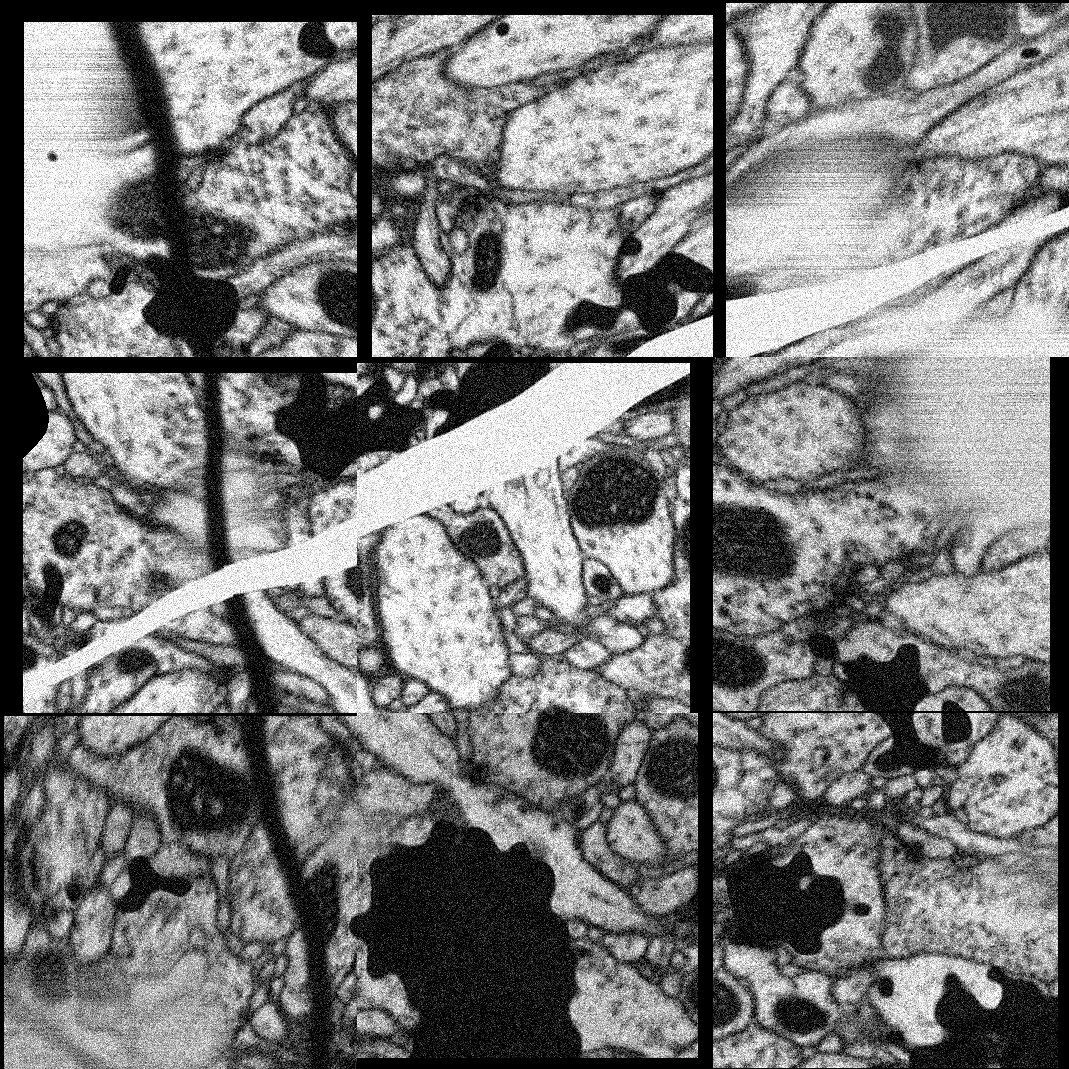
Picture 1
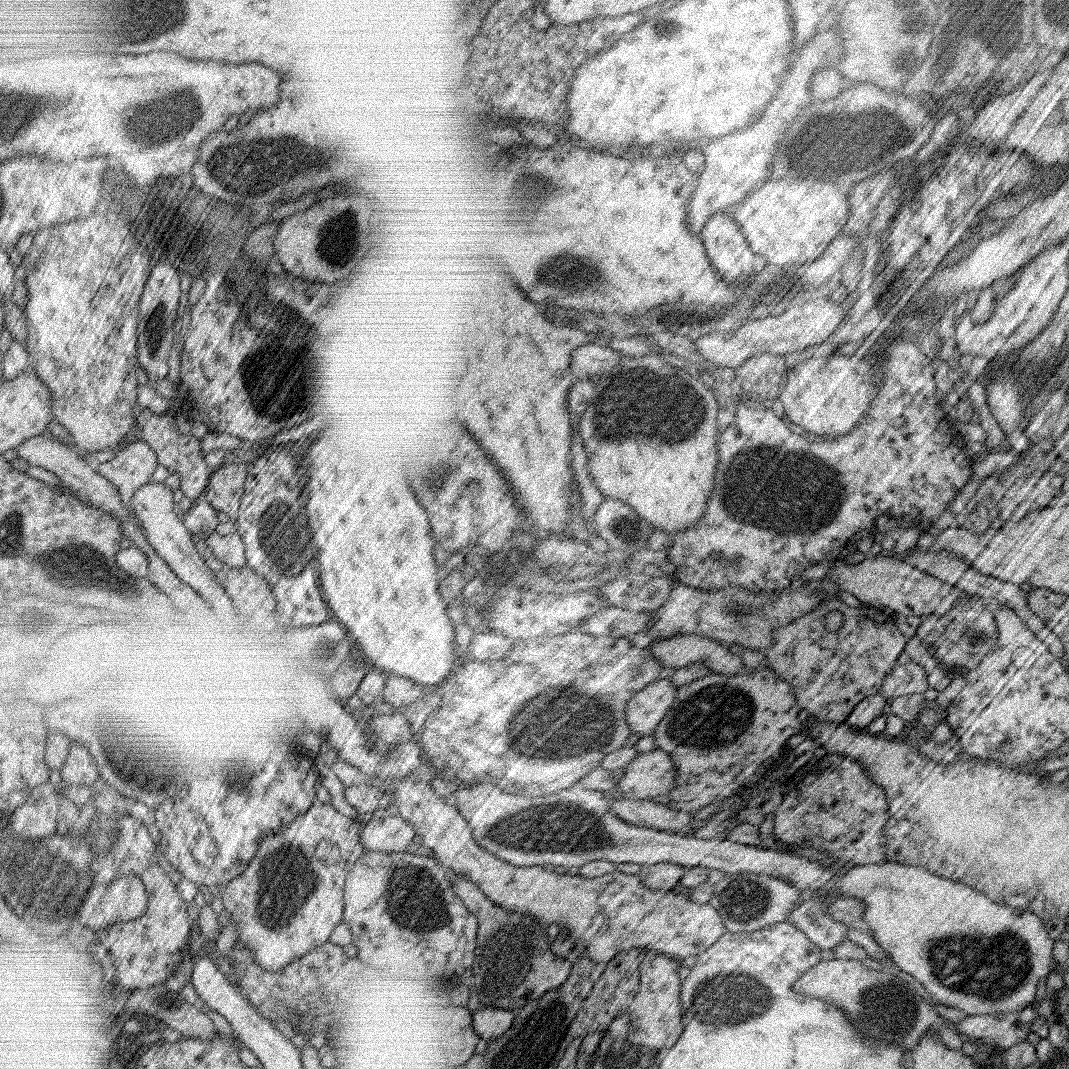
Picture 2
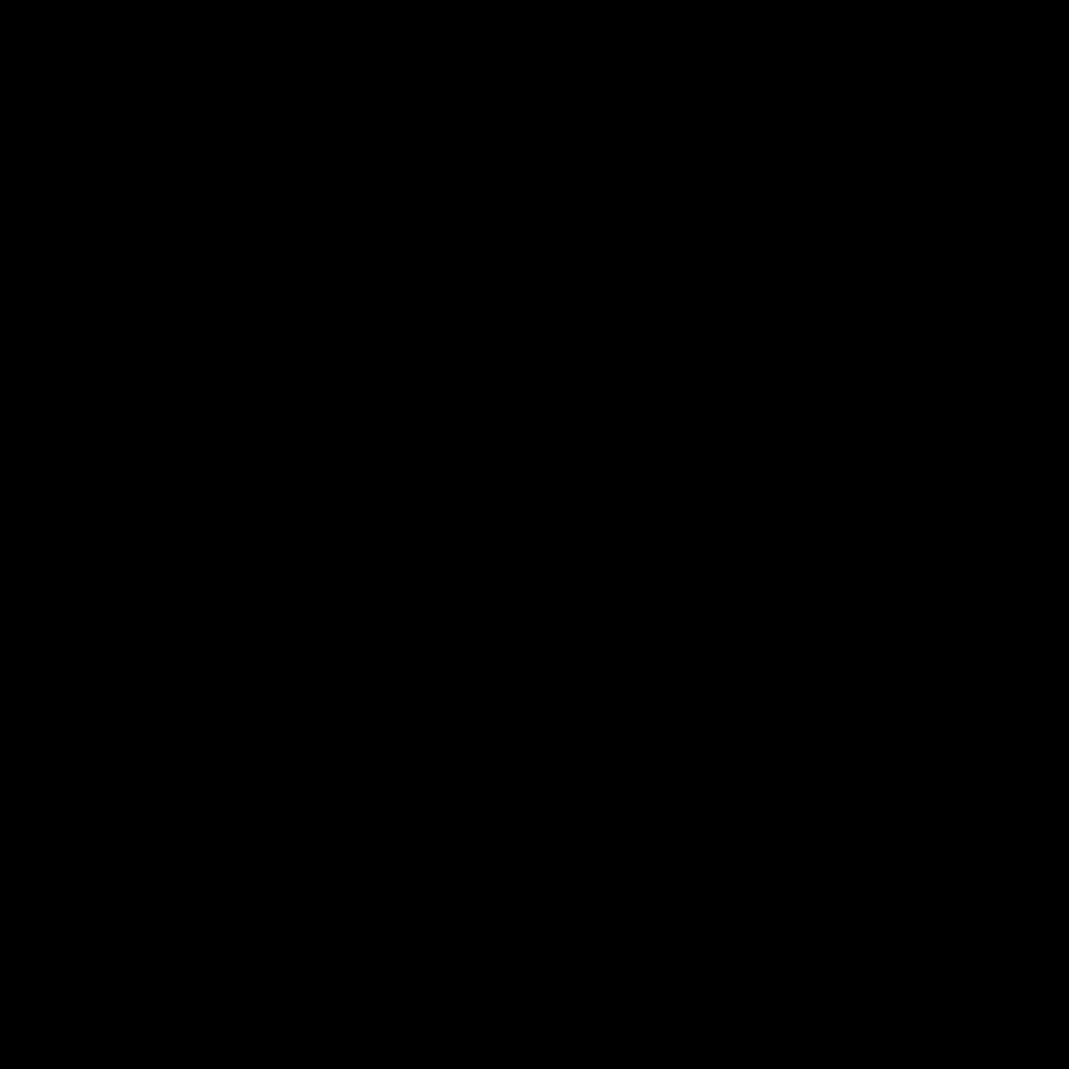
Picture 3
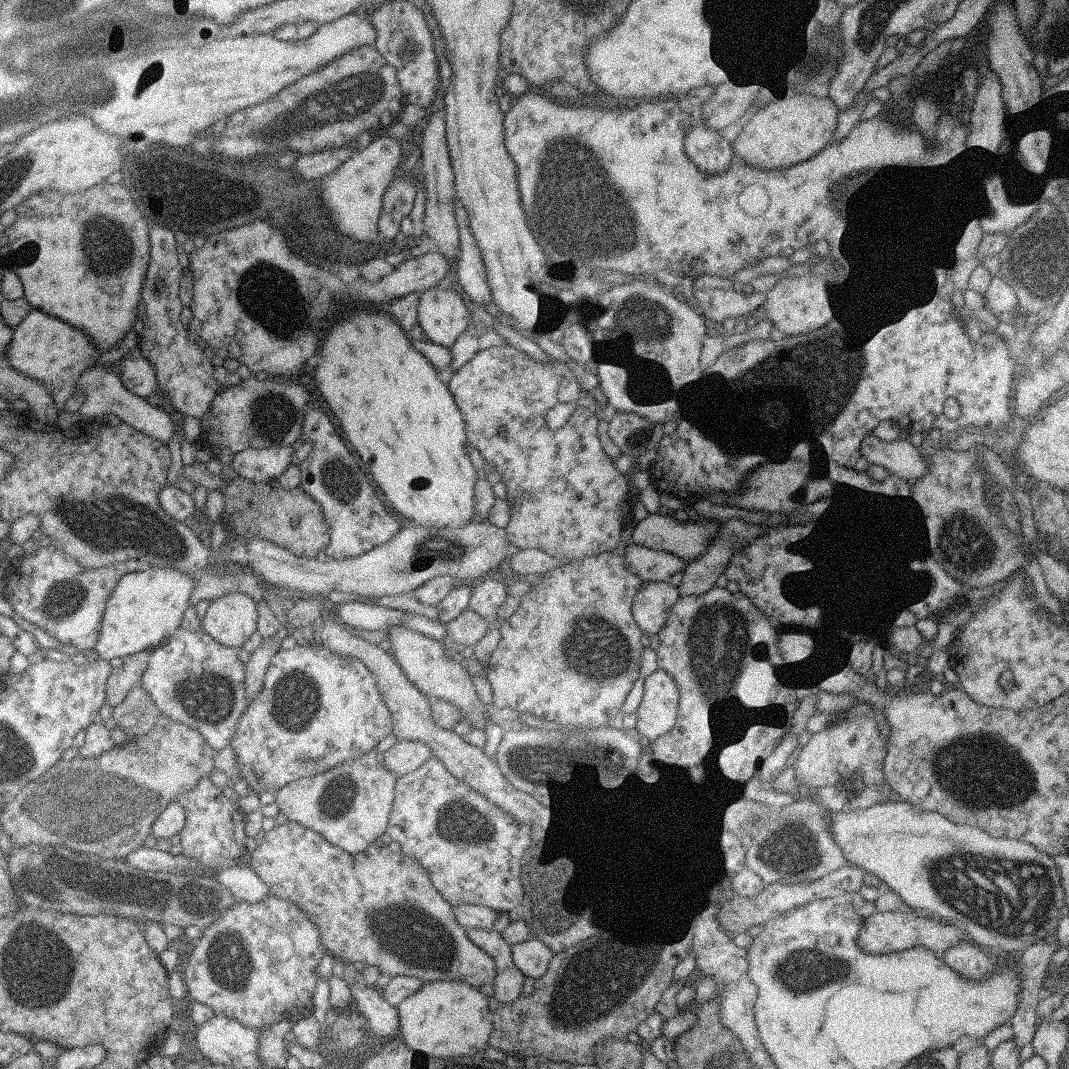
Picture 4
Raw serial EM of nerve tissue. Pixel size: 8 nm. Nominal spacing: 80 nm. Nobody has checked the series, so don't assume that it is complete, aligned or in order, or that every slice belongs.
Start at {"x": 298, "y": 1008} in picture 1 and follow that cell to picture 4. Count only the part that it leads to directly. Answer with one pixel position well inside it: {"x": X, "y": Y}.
{"x": 350, "y": 806}

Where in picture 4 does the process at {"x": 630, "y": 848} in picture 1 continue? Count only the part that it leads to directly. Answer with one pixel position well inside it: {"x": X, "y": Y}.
{"x": 658, "y": 712}

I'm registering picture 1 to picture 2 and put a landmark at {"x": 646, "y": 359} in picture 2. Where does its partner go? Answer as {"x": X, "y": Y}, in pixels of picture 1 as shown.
{"x": 603, "y": 445}

